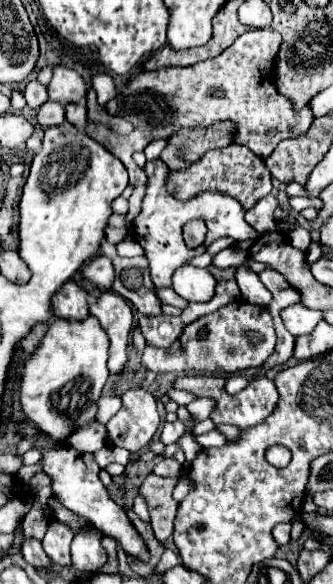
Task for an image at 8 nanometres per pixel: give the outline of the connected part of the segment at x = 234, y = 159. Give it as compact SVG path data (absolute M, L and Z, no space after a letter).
M229 145L225 149L207 151L203 155L203 159L199 159L185 171L173 171L169 175L167 189L179 199L191 199L191 195L197 195L203 189L223 191L223 193L229 193L231 197L239 199L245 209L251 209L261 197L271 193L273 185L271 185L271 173L265 167L263 159L259 159L255 153L251 153L243 145Z

